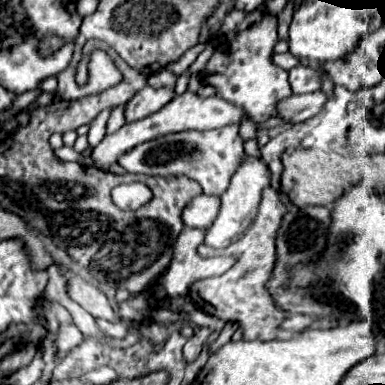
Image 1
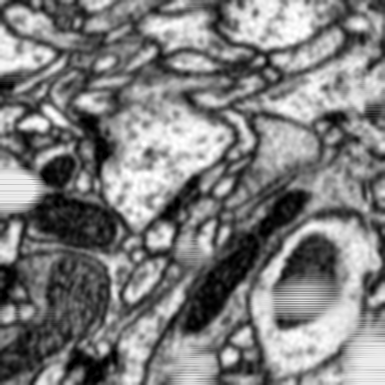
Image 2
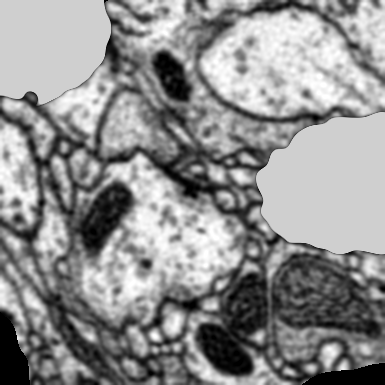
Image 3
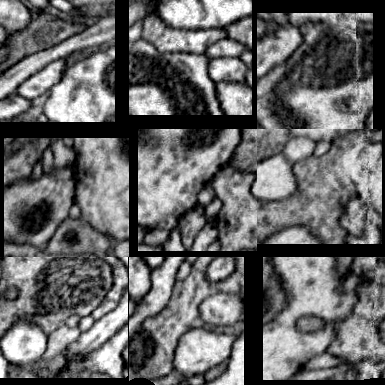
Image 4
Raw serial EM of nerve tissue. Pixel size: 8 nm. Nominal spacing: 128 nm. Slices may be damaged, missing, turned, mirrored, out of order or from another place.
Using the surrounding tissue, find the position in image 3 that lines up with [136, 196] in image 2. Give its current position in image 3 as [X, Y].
[207, 240]

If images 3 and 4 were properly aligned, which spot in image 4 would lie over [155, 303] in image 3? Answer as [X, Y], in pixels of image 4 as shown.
[93, 143]

